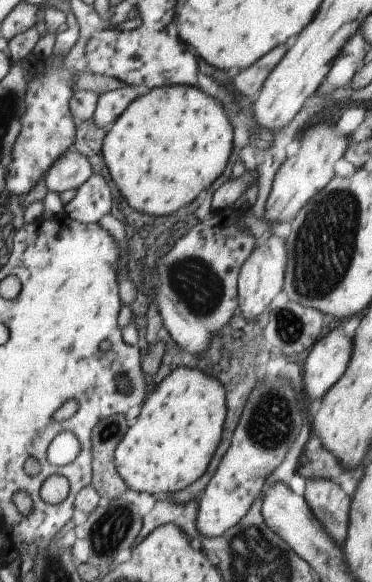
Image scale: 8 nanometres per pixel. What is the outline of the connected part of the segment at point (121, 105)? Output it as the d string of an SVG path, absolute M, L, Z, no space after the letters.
M131 85L102 94L92 115L96 126L107 130L137 97L137 90Z

